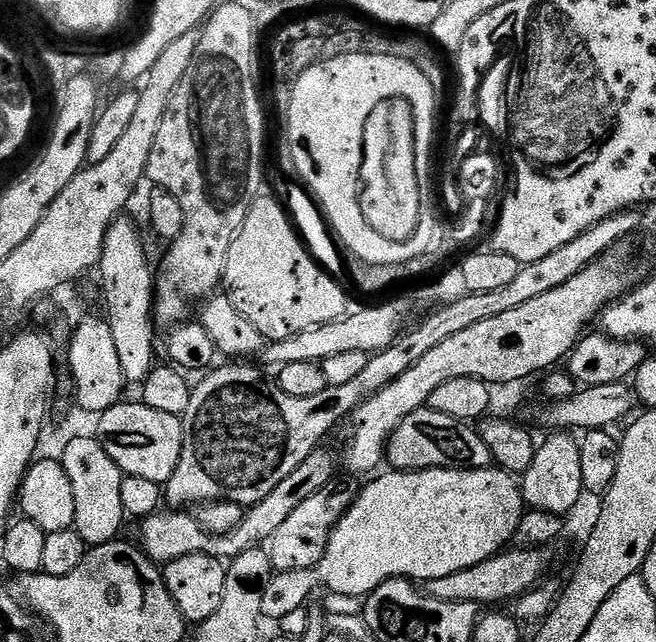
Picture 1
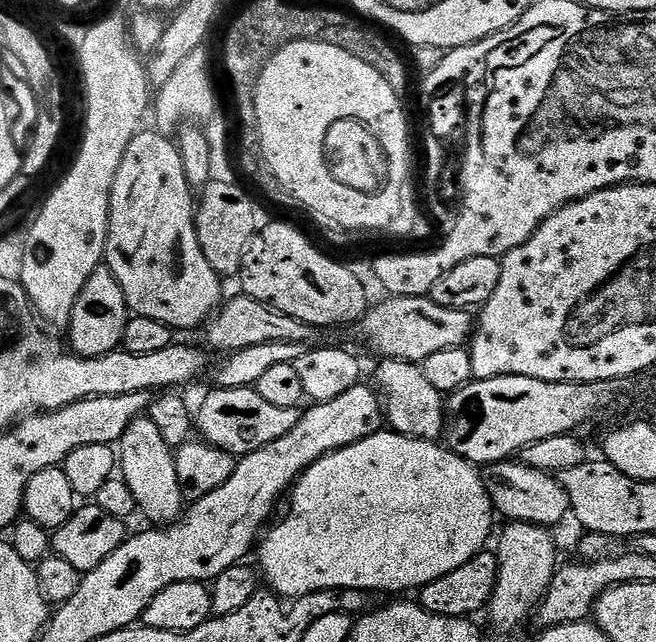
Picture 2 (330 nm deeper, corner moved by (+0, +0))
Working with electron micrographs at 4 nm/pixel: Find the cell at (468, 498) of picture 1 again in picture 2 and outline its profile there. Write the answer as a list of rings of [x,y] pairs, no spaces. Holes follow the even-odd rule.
[[[381,430],[370,438],[362,438],[336,452],[327,452],[322,459],[314,462],[300,475],[291,489],[292,513],[288,516],[288,524],[280,524],[272,533],[269,531],[263,537],[260,548],[260,564],[262,576],[273,584],[275,591],[284,598],[308,596],[311,592],[326,592],[329,590],[343,590],[357,588],[360,592],[404,592],[407,588],[419,590],[424,585],[442,578],[442,574],[450,574],[450,570],[458,570],[458,566],[470,562],[479,552],[485,551],[488,535],[492,532],[492,516],[494,509],[492,499],[484,485],[481,473],[473,465],[457,456],[455,452],[439,443],[430,440],[412,440],[409,436],[401,436],[399,432]]]

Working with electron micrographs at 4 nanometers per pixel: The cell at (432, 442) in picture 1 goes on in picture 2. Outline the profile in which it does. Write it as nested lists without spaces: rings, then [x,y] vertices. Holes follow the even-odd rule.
[[[515,459],[500,460],[497,464],[489,464],[483,469],[482,479],[488,496],[492,499],[492,507],[497,513],[505,516],[505,521],[530,520],[533,524],[553,526],[569,515],[568,495],[555,475],[534,470]]]

